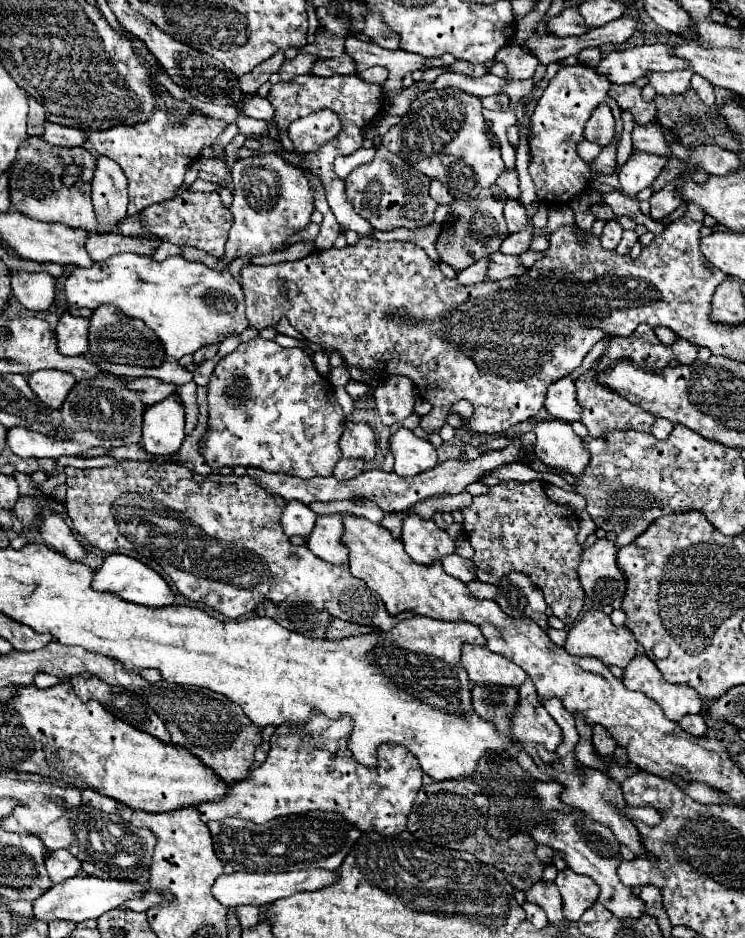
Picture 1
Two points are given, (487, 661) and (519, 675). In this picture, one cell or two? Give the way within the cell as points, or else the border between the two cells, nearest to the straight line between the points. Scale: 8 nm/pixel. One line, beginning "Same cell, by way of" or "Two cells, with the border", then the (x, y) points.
Same cell, by way of (519, 674)

